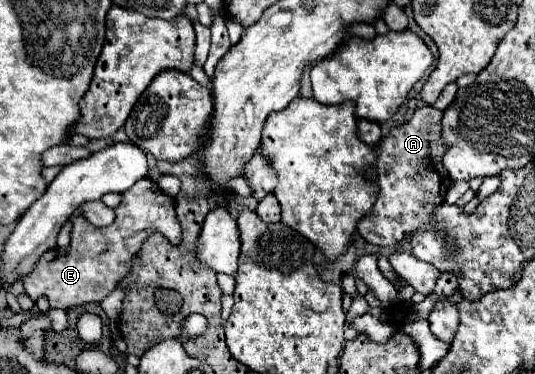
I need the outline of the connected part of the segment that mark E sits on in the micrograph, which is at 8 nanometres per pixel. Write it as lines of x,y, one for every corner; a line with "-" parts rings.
142,178
122,194
122,204
116,208
116,220
110,226
96,228
82,215
72,218
70,246
60,256
58,250
50,250
42,256
38,268
22,280
26,294
32,300
46,296
50,308
62,310
86,302
100,302
132,270
134,256
152,232
164,234
174,246
182,242
182,228
176,218
172,198
154,190
150,178

